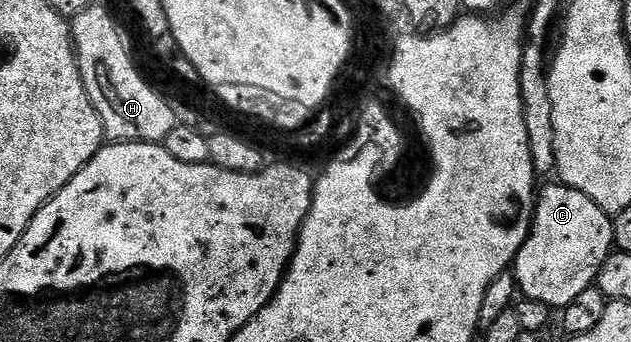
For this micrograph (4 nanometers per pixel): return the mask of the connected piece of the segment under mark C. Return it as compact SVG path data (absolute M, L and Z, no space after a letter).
M554 182L538 190L530 237L519 250L513 274L524 298L562 309L598 280L601 265L615 247L615 226L614 218L591 197Z

